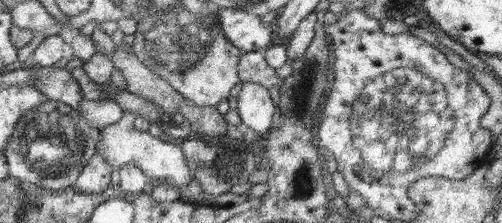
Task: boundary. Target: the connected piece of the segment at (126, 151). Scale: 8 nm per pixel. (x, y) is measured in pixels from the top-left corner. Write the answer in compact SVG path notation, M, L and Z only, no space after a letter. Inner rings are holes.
M126 113L118 122L109 124L99 131L97 155L104 158L104 161L113 168L119 170L128 164L134 164L146 172L146 176L154 178L172 178L175 188L184 188L193 179L188 161L182 153L181 144L165 137L152 137L149 132L142 132L133 125L137 113Z

